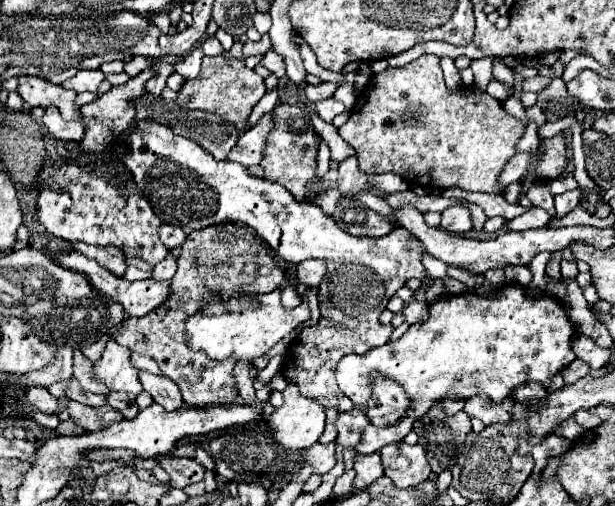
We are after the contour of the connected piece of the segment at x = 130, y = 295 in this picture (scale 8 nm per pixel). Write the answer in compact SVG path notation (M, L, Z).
M54 251L54 259L66 267L66 269L72 269L72 271L80 271L88 277L88 281L92 283L92 287L96 287L100 293L108 295L110 299L114 299L116 303L120 303L124 307L124 315L126 317L142 317L146 315L148 311L152 311L154 307L158 307L166 295L168 295L168 287L170 287L170 281L162 281L162 283L156 283L156 281L126 281L122 277L116 277L112 275L110 271L102 269L100 265L96 265L94 261L90 261L88 257L84 257L80 251L70 251L70 253L62 253L62 251Z

